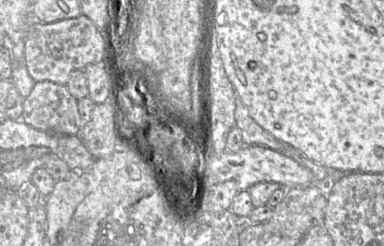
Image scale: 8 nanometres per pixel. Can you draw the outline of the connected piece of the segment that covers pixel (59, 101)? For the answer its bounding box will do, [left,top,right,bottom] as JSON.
[22,81,82,135]

